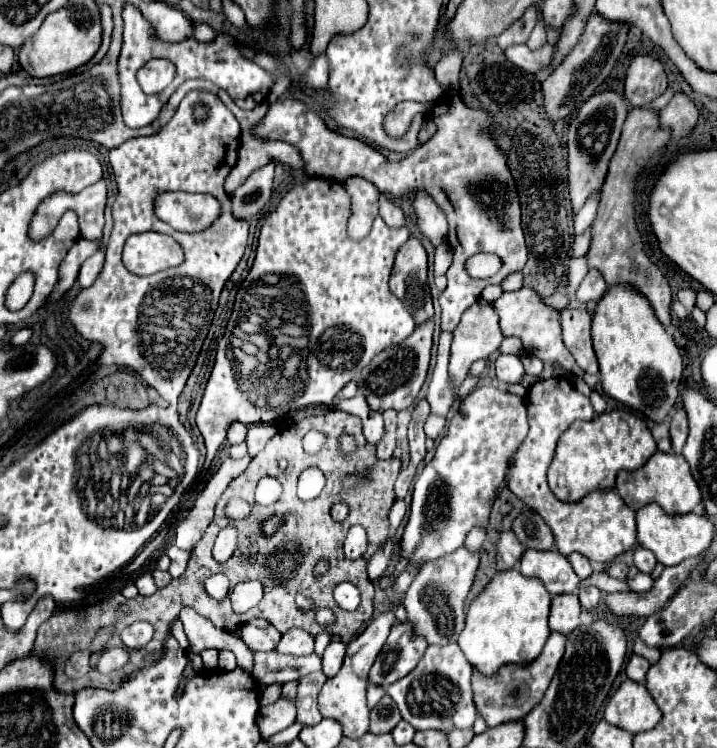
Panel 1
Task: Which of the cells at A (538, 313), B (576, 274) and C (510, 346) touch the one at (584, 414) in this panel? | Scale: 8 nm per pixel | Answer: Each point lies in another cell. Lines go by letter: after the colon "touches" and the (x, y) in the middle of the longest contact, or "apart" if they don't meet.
A: touches (547, 378)
B: apart
C: apart

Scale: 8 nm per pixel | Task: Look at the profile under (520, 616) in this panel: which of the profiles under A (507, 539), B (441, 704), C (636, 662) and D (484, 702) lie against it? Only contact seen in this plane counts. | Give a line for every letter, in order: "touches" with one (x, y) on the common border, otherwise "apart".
A: touches (507, 570)
B: touches (464, 656)
C: apart
D: touches (514, 664)

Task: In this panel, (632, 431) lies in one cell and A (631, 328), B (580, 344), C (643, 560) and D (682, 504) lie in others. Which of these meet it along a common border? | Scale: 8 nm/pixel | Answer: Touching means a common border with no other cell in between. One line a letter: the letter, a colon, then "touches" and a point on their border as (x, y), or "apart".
A: touches (639, 414)
B: apart
C: apart
D: touches (632, 471)

